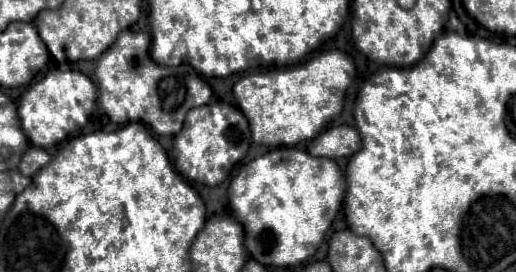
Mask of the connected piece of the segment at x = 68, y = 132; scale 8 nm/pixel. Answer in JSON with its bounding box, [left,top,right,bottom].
[18,69,96,149]

